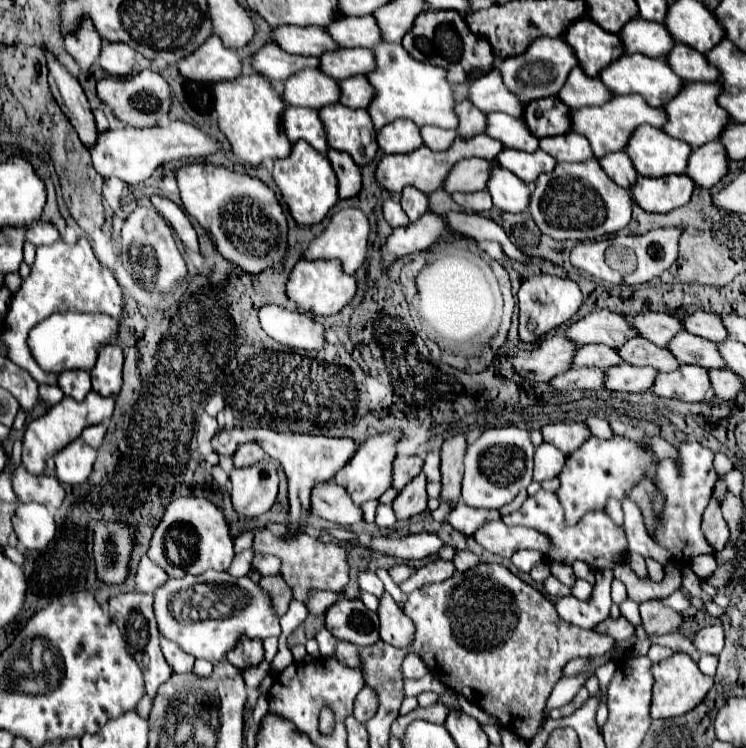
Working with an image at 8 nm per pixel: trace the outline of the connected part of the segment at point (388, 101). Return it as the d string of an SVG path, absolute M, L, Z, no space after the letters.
M381 42L375 50L377 58L377 70L367 74L369 82L377 90L369 114L375 124L375 130L381 130L385 124L397 120L397 118L411 118L417 126L439 126L439 128L451 128L457 130L459 116L455 112L455 94L451 90L451 84L447 80L447 70L413 60L399 42Z

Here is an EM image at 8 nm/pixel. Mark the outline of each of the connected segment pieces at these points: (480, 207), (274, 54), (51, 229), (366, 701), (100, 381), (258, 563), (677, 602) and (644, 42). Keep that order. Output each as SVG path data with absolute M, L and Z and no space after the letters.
M487 190L483 192L455 192L453 200L467 212L485 212L491 210L493 202L491 202L491 194Z
M267 42L253 58L251 66L267 76L271 82L285 82L297 70L303 68L319 68L319 58L313 56L297 56L281 50L279 44Z
M37 222L27 230L27 240L33 246L41 246L41 244L53 244L59 240L59 230L53 224L45 224L45 222Z
M363 688L357 698L355 698L355 710L353 710L353 716L365 724L367 720L371 720L375 714L377 714L377 708L379 708L379 698L375 694L373 688Z
M117 344L105 346L101 350L97 364L91 370L91 382L93 390L101 396L115 396L121 390L121 366L123 366L123 354Z
M255 554L253 558L253 568L257 568L261 572L261 576L271 576L271 574L279 574L281 570L281 560L277 556L271 554Z
M677 590L677 592L673 592L671 596L667 596L667 598L663 598L663 604L667 604L667 606L671 606L671 608L675 608L677 612L685 612L689 606L691 606L691 602L689 602L689 598L681 592L681 590Z
M643 18L631 20L621 32L621 40L625 42L625 52L641 52L645 56L653 58L667 58L669 52L675 46L673 36L669 34L665 24L657 22L647 22Z

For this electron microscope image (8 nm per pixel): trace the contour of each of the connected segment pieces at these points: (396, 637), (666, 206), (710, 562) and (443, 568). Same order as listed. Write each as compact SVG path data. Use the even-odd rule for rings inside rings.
M389 594L381 596L377 616L381 620L381 640L383 642L387 642L395 648L405 648L405 650L409 646L413 646L415 626Z
M671 174L665 178L639 176L633 186L633 200L649 212L671 212L685 206L695 192L695 182L687 174Z
M701 555L692 558L689 566L700 578L707 578L717 570L717 562L714 555Z
M433 560L423 564L421 568L417 568L403 584L401 590L405 594L411 594L413 590L421 588L423 584L433 584L433 582L443 582L447 578L451 578L451 574L455 572L455 564L451 560Z

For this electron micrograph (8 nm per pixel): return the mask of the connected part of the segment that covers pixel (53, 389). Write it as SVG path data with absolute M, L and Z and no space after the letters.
M57 384L55 386L41 386L39 394L41 394L41 398L45 398L49 402L49 406L57 404L63 398L63 390Z

